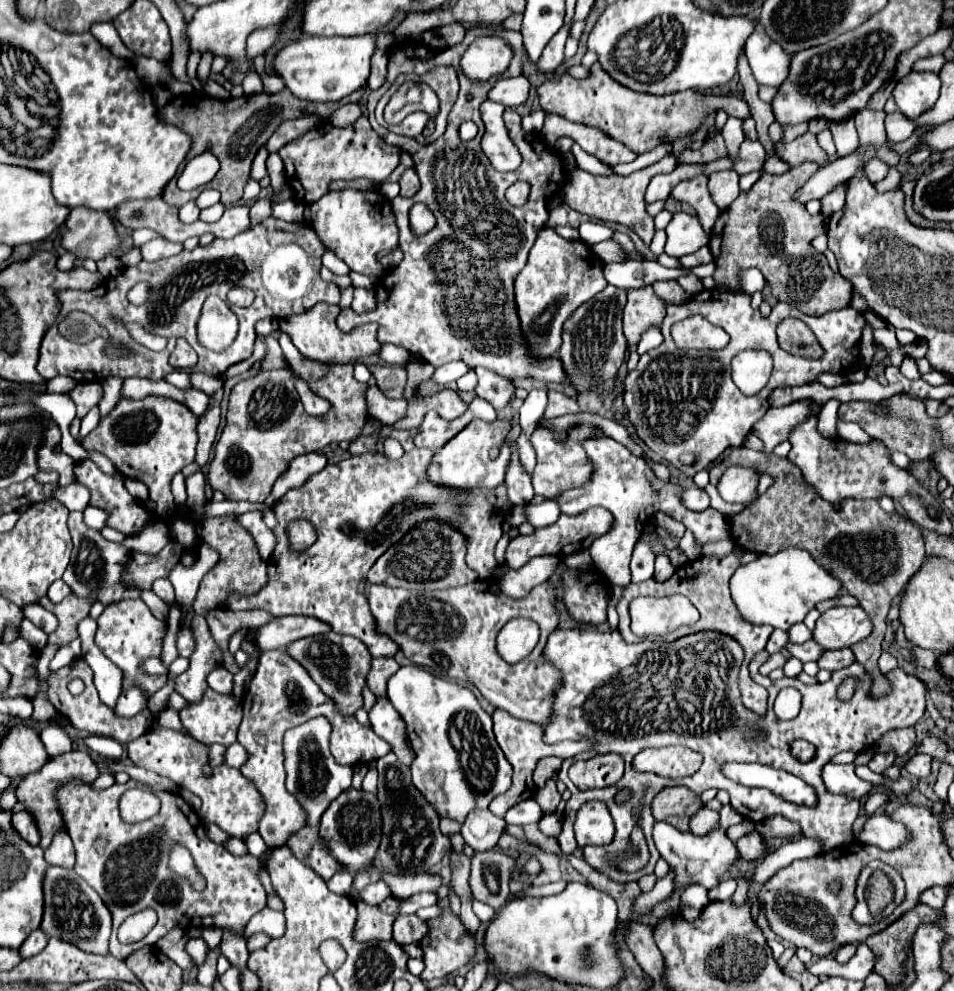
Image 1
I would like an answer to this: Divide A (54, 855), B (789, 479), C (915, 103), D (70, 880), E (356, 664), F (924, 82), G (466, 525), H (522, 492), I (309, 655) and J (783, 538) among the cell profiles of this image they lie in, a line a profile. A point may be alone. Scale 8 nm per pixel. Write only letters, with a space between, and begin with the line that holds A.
A
B J
C F
D
E I
G
H

